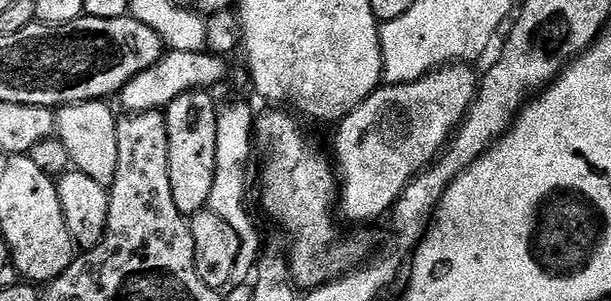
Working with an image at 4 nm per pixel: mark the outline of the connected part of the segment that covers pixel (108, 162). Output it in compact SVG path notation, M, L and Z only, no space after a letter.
M91 100L81 104L65 104L56 112L58 138L70 154L72 168L105 186L111 186L116 181L120 158L116 129L118 116L108 106L103 100Z

